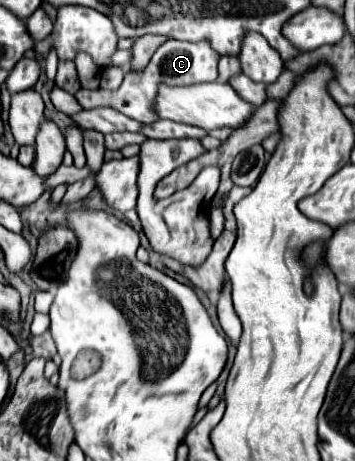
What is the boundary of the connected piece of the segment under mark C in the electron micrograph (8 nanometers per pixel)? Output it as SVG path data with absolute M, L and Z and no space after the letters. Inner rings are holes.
M169 39L155 51L155 55L151 57L151 61L147 63L145 69L125 73L125 79L123 79L123 83L117 91L111 93L111 91L105 91L105 89L93 89L93 91L91 89L79 89L75 93L75 99L79 101L79 105L83 109L113 107L113 109L121 111L123 115L127 115L135 121L141 121L143 125L151 125L151 123L157 121L155 97L157 97L159 85L179 87L179 85L217 81L217 61L219 61L219 55L211 49L211 45L207 41L187 43L187 41Z

